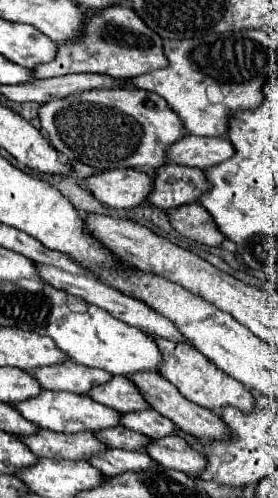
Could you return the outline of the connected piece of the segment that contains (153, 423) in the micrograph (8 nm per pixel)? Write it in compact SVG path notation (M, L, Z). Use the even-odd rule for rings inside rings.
M150 409L150 411L136 411L136 413L124 413L122 425L132 429L132 431L144 433L144 435L148 435L152 439L174 435L176 429L178 429L170 419L166 419L164 415L160 415L154 409Z

